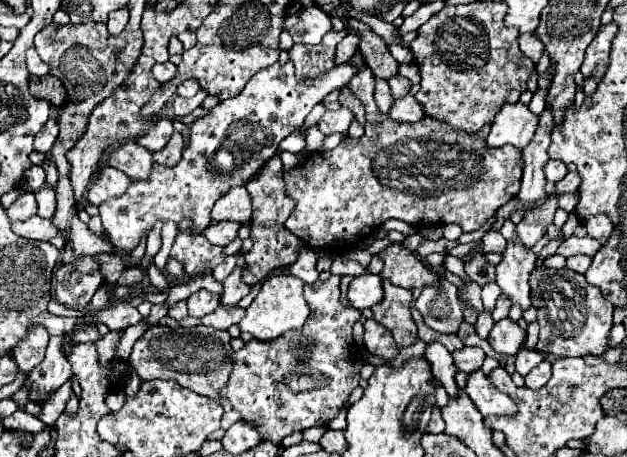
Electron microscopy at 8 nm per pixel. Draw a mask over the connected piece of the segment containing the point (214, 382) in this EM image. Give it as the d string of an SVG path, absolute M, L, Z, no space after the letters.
M155 325L151 327L133 347L133 353L129 357L129 365L137 371L141 381L153 381L153 379L173 379L181 387L187 387L199 395L217 399L225 411L231 409L229 401L219 397L219 389L229 379L231 371L231 355L233 349L229 345L229 333L217 331L213 327L163 327Z

